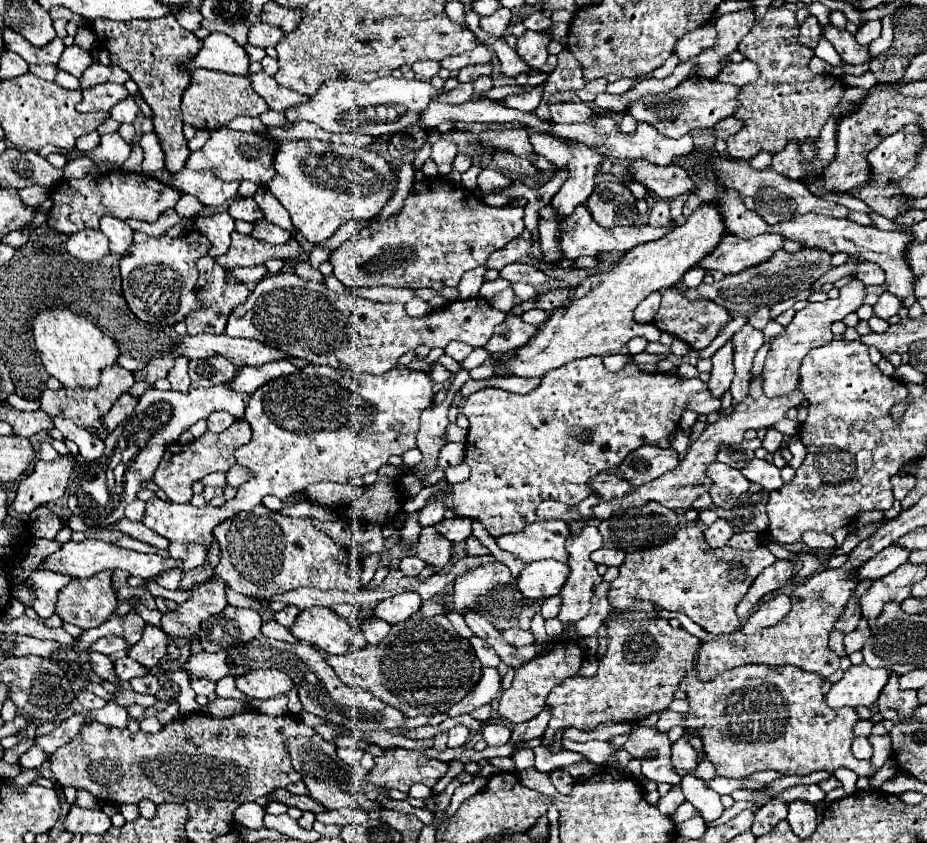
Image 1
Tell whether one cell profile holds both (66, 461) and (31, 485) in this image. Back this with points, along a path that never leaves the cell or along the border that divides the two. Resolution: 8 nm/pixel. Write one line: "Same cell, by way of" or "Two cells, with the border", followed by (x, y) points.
Same cell, by way of (49, 479)

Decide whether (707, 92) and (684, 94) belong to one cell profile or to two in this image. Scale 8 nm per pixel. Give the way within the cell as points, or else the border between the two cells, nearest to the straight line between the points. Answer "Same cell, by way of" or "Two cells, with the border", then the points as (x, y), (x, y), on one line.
Same cell, by way of (695, 93)

